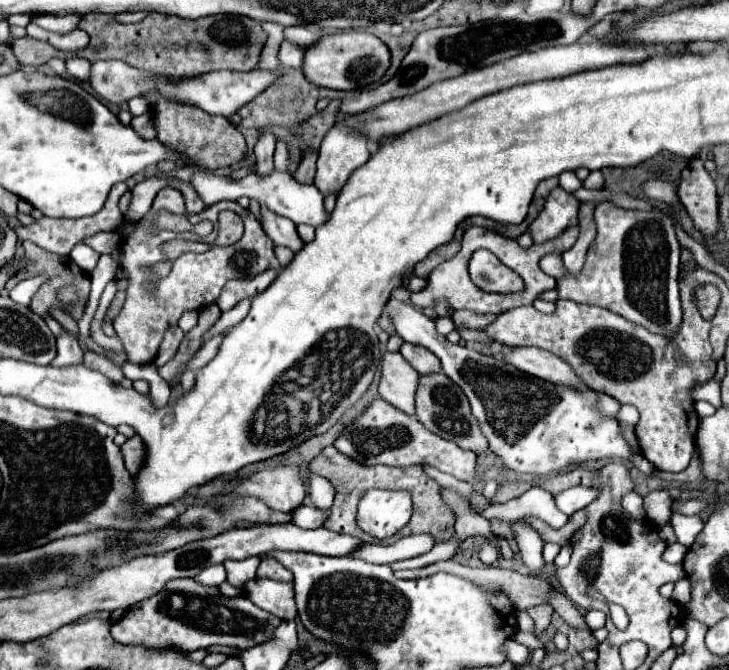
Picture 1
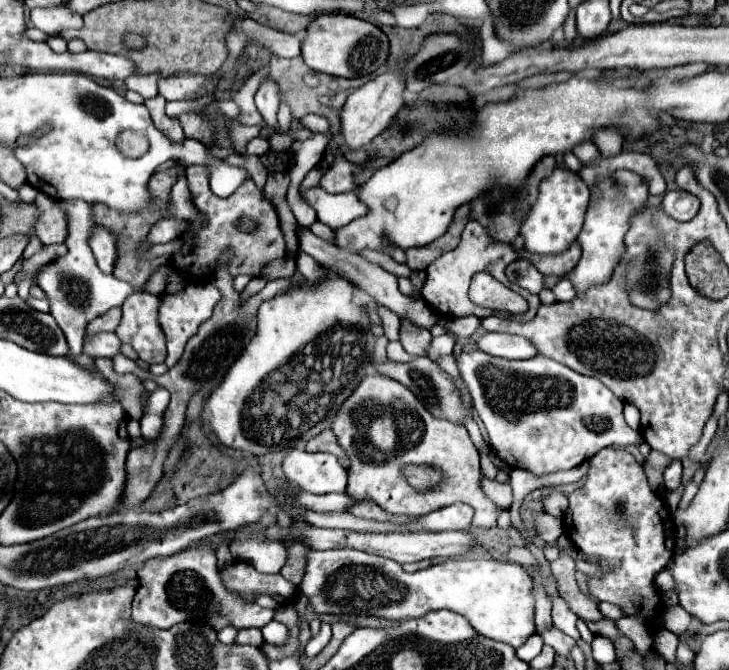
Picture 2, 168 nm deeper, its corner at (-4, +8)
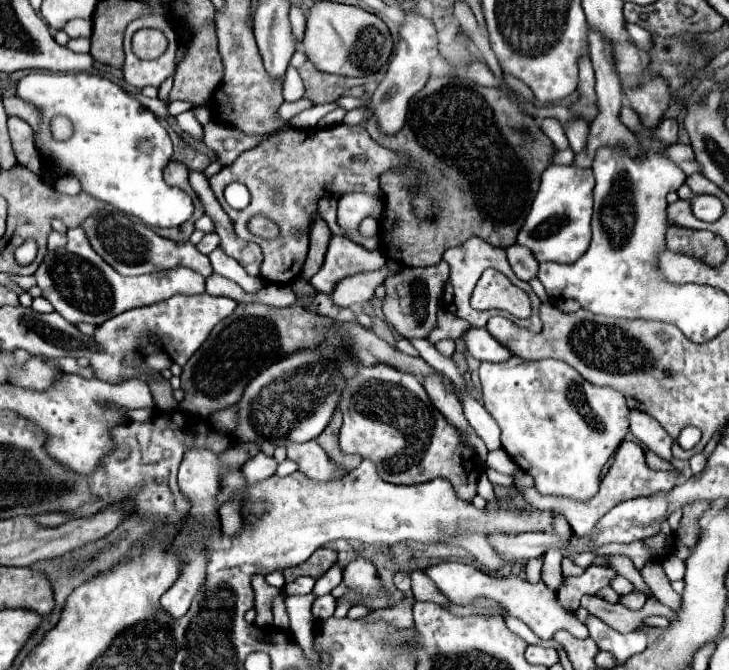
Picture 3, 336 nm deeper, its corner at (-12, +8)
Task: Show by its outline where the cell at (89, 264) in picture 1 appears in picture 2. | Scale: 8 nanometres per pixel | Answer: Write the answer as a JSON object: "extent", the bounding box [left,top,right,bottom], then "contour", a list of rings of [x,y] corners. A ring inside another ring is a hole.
{"extent":[90,225,116,273],"contour":[[[98,225],[90,239],[92,239],[90,241],[90,249],[94,253],[94,259],[96,259],[98,267],[104,273],[112,273],[114,259],[116,259],[116,237],[108,229]]]}

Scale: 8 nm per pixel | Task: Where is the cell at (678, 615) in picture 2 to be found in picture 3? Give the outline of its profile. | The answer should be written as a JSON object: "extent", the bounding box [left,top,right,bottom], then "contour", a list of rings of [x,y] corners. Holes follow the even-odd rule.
{"extent":[640,561,680,611],"contour":[[[658,561],[646,563],[646,567],[644,567],[640,573],[642,573],[646,585],[650,587],[650,593],[652,593],[660,603],[668,605],[668,607],[674,609],[674,611],[680,609],[680,595],[672,588],[668,577],[664,575],[664,571],[662,571],[662,567],[660,567]]]}

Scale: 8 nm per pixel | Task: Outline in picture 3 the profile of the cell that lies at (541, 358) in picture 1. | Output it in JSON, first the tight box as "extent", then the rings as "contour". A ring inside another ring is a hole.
{"extent":[462,329,512,363],"contour":[[[468,329],[462,335],[468,353],[478,359],[478,361],[490,361],[490,363],[498,363],[498,361],[506,361],[512,357],[512,353],[502,347],[486,329]]]}

